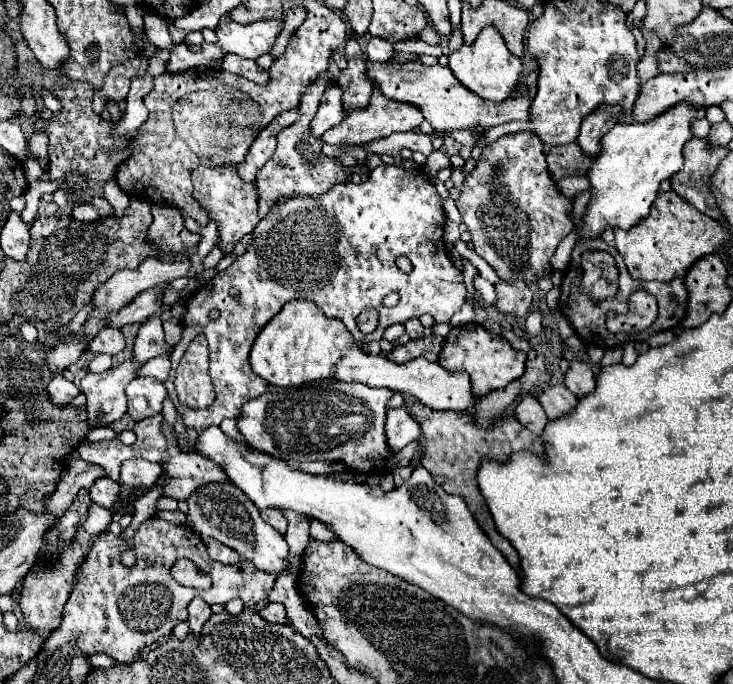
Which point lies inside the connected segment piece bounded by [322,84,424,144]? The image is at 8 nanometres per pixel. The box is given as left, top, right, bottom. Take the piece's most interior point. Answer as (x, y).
(383, 117)

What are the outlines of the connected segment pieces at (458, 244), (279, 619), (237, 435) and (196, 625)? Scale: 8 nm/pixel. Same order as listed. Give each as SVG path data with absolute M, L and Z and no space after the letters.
M461 239L455 242L454 247L463 258L467 258L476 267L483 278L487 279L493 285L497 284L499 277L496 272L484 259L480 258L473 249L468 248Z
M268 604L260 616L272 624L286 624L288 618L286 618L286 608L282 604Z
M224 419L220 423L222 431L230 438L235 439L243 444L246 444L246 441L242 434L239 432L236 426L236 419Z
M194 598L188 606L188 624L194 636L200 636L200 630L204 626L204 622L212 616L210 606L202 600L202 598Z

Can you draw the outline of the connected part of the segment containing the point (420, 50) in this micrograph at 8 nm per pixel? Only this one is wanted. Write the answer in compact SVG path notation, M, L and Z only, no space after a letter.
M420 38L400 40L393 43L393 48L397 52L410 52L418 55L431 55L439 57L442 55L442 49L439 45L430 45Z

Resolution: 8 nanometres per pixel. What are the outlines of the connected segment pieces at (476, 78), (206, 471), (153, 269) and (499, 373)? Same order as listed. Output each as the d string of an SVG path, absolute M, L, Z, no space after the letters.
M484 28L484 32L480 32L480 36L470 46L462 44L458 50L450 52L450 70L474 94L482 96L484 100L502 102L516 86L520 72L522 72L522 62L518 56L512 56L508 52L496 28Z
M190 450L170 456L164 464L164 472L170 476L168 484L164 486L164 496L172 496L176 500L186 500L204 484L230 482L216 462L204 460L204 456L196 456L196 452Z
M146 258L136 270L118 270L106 284L102 284L102 286L96 290L96 294L94 294L94 298L92 298L92 300L96 302L96 310L90 312L90 316L88 316L82 332L86 332L86 334L88 334L88 340L92 340L92 338L100 332L100 328L102 328L102 324L104 324L104 320L106 320L106 316L108 316L110 312L120 310L122 306L126 306L128 302L132 302L140 292L144 292L144 290L148 290L148 288L154 288L154 286L160 286L160 284L164 284L164 282L172 282L174 278L186 276L190 268L192 268L190 260L166 264L166 262L160 262L160 260L156 260L156 258Z
M472 322L472 324L464 324L464 326L454 326L450 330L450 334L444 338L444 346L442 346L438 362L446 370L466 370L472 378L474 394L486 396L492 390L506 388L512 380L516 380L524 374L526 352L514 350L506 338L490 334L480 324Z

